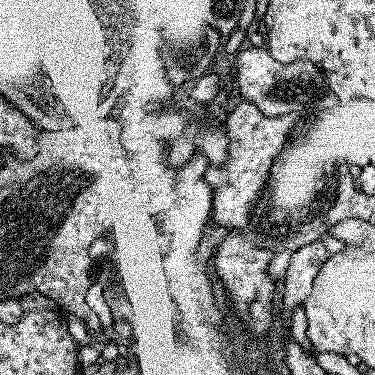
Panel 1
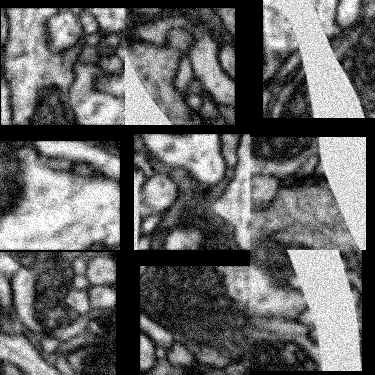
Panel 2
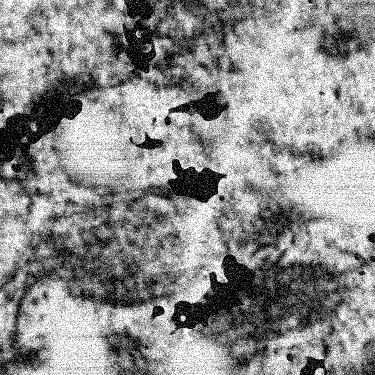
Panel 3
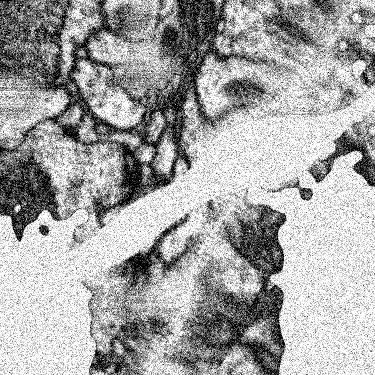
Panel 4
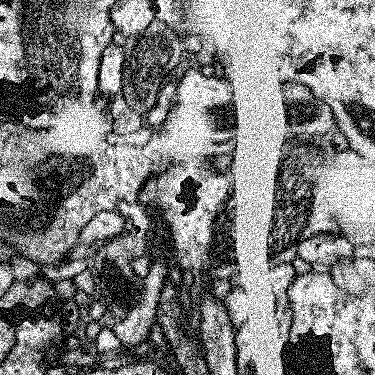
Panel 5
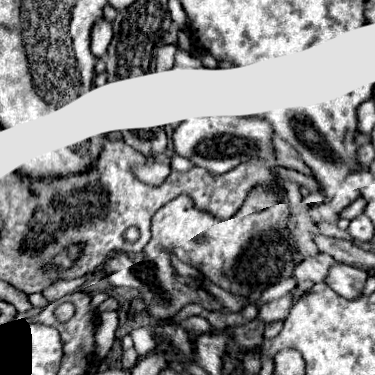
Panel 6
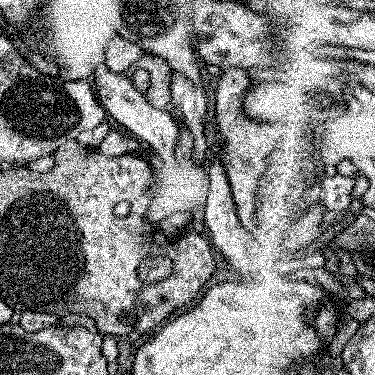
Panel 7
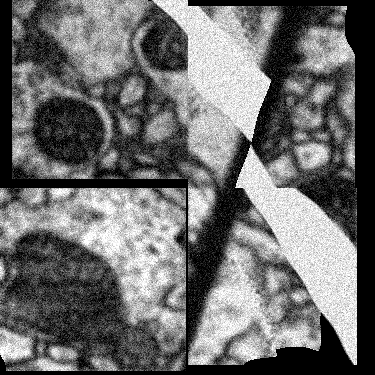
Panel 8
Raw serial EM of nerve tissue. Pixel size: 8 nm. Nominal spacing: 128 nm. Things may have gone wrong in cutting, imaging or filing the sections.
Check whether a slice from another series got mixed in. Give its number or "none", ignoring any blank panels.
3

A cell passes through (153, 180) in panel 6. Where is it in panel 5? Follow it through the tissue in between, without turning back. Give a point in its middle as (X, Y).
(142, 138)

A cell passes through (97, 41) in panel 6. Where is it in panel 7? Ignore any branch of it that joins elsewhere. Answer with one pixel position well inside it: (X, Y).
(154, 126)

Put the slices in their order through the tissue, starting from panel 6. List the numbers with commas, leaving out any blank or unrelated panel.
6, 5, 1, 4, 7, 8, 2

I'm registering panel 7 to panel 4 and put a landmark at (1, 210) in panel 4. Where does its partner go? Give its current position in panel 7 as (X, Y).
(22, 211)

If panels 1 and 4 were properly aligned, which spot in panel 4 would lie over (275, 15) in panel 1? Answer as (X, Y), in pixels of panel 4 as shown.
(215, 20)

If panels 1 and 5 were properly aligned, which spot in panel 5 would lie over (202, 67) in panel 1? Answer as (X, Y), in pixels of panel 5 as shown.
(159, 87)

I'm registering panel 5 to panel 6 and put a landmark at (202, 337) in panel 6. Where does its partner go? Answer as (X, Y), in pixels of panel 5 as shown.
(169, 318)

